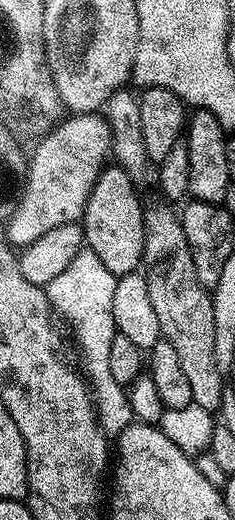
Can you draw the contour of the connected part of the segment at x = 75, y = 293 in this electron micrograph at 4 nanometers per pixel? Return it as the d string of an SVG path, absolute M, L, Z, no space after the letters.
M84 249L76 253L72 265L68 265L64 273L59 273L44 288L50 298L53 314L59 320L66 319L75 341L78 342L78 355L82 358L80 371L92 396L96 422L102 434L107 437L117 437L125 427L135 422L127 388L117 383L112 377L112 369L108 369L108 356L116 334L112 297L115 296L118 278L119 276L108 273L108 269L100 262L100 257L96 257L96 253Z

